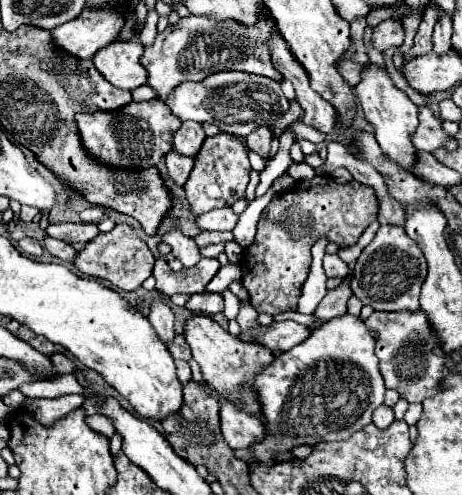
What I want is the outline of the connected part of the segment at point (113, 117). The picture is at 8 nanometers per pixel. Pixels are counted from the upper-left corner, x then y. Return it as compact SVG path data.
M163 100L131 102L115 112L93 112L79 114L77 126L85 150L97 160L117 168L149 168L157 166L159 160L173 148L173 134L181 126L181 120L165 106Z

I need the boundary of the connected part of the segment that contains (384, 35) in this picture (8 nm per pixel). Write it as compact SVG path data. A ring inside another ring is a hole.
M385 20L385 22L381 22L379 26L373 28L371 44L379 52L385 52L387 48L401 46L403 38L405 38L405 30L403 30L401 22L399 20Z

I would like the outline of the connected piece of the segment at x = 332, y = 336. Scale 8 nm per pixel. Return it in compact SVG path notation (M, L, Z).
M353 314L331 318L329 322L325 322L325 326L315 328L313 336L309 336L305 342L277 356L275 362L257 376L255 388L259 392L267 428L265 428L265 440L253 444L249 450L255 452L259 464L265 466L275 464L273 458L277 454L289 452L301 444L313 446L321 440L325 442L345 440L353 432L371 424L371 414L377 406L383 404L383 396L385 396L383 378L377 368L375 338L371 330L365 326L365 322L361 320L361 316L353 316Z

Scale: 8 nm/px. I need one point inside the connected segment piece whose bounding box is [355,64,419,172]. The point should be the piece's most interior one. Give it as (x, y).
(393, 116)

